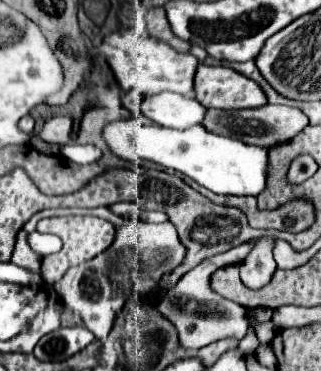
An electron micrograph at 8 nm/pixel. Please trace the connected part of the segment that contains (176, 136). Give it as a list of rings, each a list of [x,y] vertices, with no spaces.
[[[117,120],[105,126],[103,130],[105,142],[109,148],[127,160],[127,144],[131,144],[139,158],[157,162],[165,168],[173,168],[201,186],[209,188],[217,194],[233,194],[233,196],[259,196],[267,184],[269,172],[269,152],[259,146],[243,144],[241,140],[227,138],[205,130],[203,126],[193,126],[189,130],[173,130],[159,126],[139,126],[131,136],[131,120]]]

